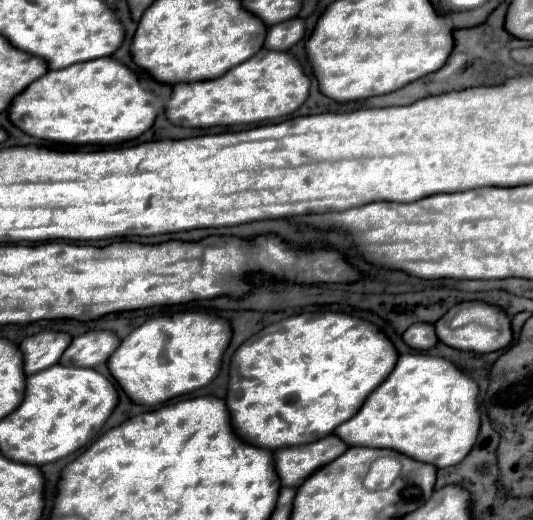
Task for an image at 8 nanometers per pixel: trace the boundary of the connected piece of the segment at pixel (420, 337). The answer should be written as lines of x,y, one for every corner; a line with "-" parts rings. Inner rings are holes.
413,324
403,334
403,342
413,350
431,350
437,344
437,336
431,324

